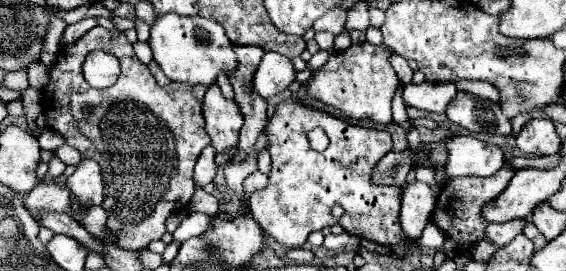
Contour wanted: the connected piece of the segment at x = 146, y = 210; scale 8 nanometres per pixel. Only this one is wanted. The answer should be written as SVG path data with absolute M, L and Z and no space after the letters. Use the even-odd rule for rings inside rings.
M102 26L92 28L82 40L70 44L70 48L60 48L56 62L50 70L50 82L44 86L44 116L50 130L58 132L66 144L74 146L82 158L94 158L104 176L104 202L102 208L108 214L106 226L114 232L114 238L120 248L124 250L142 250L148 242L158 240L166 232L166 218L174 212L184 208L192 194L194 182L192 172L200 152L210 144L210 136L204 130L204 116L202 104L192 96L192 86L182 82L172 82L170 86L162 88L150 74L148 66L144 66L134 50L132 44L126 40L124 34L110 34ZM104 50L114 54L120 60L122 74L114 86L104 90L94 90L82 76L82 64L88 52ZM90 106L90 114L84 114L82 108Z

